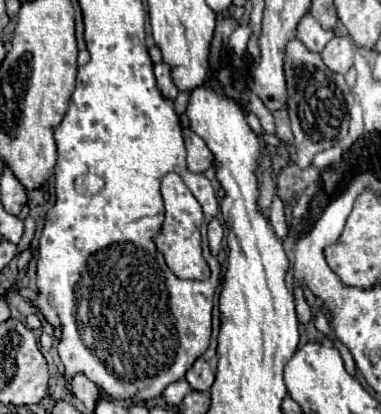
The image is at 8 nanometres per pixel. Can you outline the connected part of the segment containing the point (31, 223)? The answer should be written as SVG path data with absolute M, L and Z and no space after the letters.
M28 217L24 223L26 223L26 231L24 231L24 235L22 235L20 243L18 243L18 251L24 251L30 245L30 241L32 241L32 237L36 233L36 221L32 217Z

